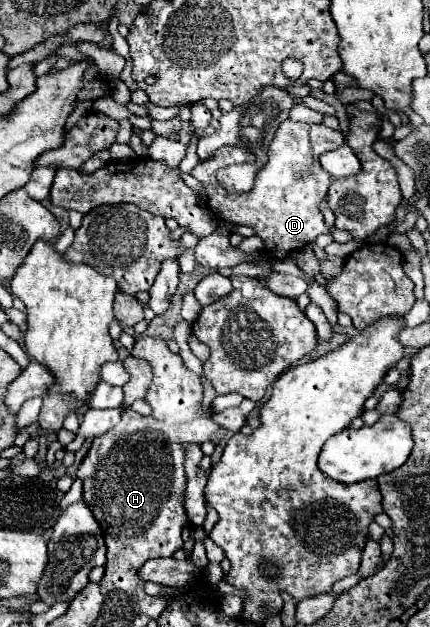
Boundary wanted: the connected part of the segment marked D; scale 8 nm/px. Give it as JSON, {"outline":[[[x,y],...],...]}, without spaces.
{"outline":[[[286,120],[284,124],[280,124],[280,128],[274,134],[272,144],[268,146],[268,164],[266,168],[256,176],[256,184],[252,188],[252,192],[226,192],[218,180],[216,180],[216,170],[222,166],[230,166],[230,164],[244,164],[244,162],[254,162],[254,154],[246,148],[226,145],[224,148],[218,148],[214,152],[214,156],[206,158],[204,162],[200,162],[194,170],[192,176],[196,180],[200,180],[208,192],[208,210],[214,212],[216,218],[236,224],[236,226],[250,226],[254,230],[254,234],[258,238],[262,238],[264,242],[264,250],[262,254],[274,260],[284,260],[286,256],[290,256],[292,252],[302,250],[306,244],[314,242],[320,234],[328,234],[330,228],[324,222],[322,212],[318,210],[318,204],[326,198],[326,192],[330,188],[332,176],[328,172],[324,172],[324,168],[320,166],[320,156],[328,150],[336,150],[344,144],[344,136],[338,130],[326,128],[324,124],[302,124],[302,122],[292,122]]]}

